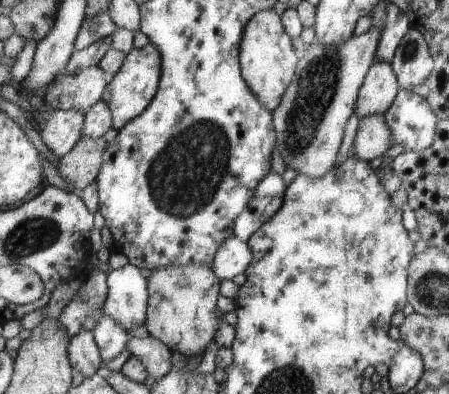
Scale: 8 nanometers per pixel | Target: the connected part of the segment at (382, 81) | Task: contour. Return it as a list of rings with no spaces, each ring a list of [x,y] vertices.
[[[377,59],[360,89],[356,105],[359,119],[373,114],[385,115],[396,101],[399,90],[400,83],[393,66]]]

